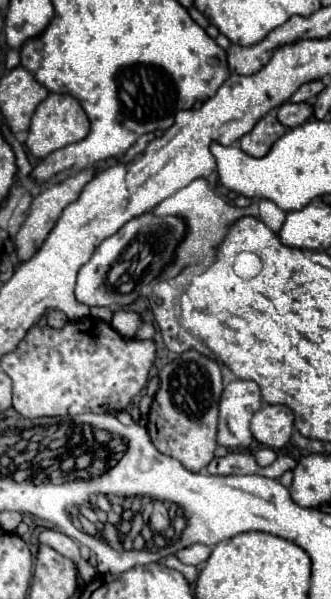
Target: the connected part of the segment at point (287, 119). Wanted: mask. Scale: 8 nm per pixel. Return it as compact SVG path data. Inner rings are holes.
M284 102L278 108L278 120L286 128L294 128L294 126L304 124L306 120L312 118L312 114L314 114L314 110L312 110L312 104L308 104L308 102L300 102L300 104Z

